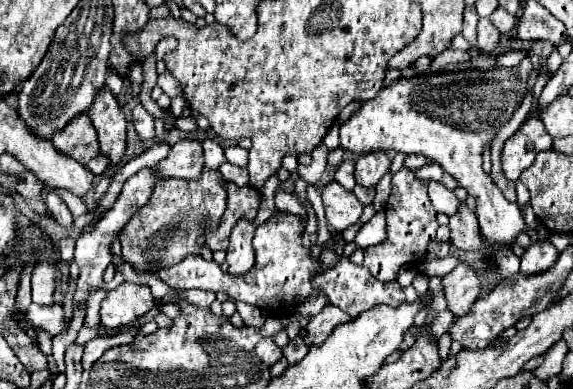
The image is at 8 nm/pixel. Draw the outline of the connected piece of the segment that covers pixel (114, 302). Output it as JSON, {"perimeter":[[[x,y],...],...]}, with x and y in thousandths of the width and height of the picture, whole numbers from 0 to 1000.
{"perimeter":[[[215,728],[201,748],[190,748],[176,779],[173,820],[180,841],[218,841],[236,815],[257,805],[267,789],[264,743],[239,728]]]}

